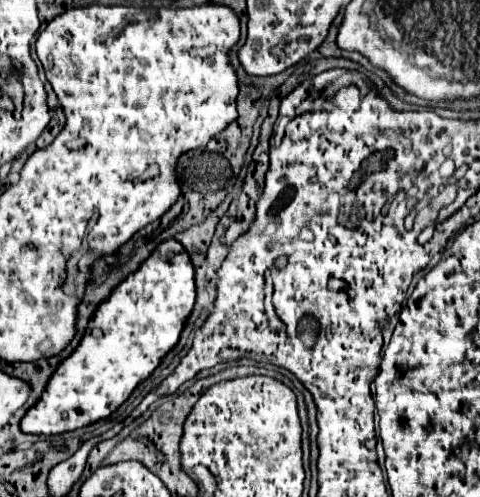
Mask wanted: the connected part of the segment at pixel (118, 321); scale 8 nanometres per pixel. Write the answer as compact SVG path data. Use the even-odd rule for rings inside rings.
M177 240L161 242L161 246L149 256L149 262L145 262L145 266L137 270L137 274L131 274L125 282L121 282L121 286L117 286L111 298L107 298L95 310L95 318L93 322L89 322L89 330L85 332L81 344L69 358L65 358L57 366L41 400L33 408L29 408L27 414L23 416L21 430L25 434L45 436L63 434L89 426L115 412L131 396L137 384L151 376L151 372L161 364L163 356L177 346L181 330L193 312L195 298L197 298L195 268L191 264L189 254Z

